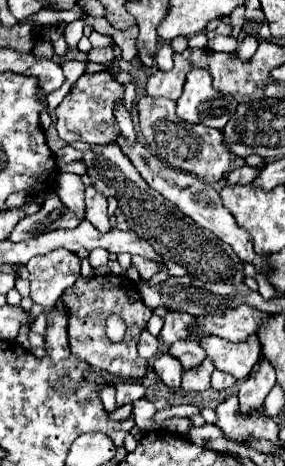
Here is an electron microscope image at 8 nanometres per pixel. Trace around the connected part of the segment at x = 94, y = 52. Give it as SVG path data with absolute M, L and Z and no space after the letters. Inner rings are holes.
M92 48L88 52L88 60L98 64L108 64L108 62L114 62L114 52L110 48Z

